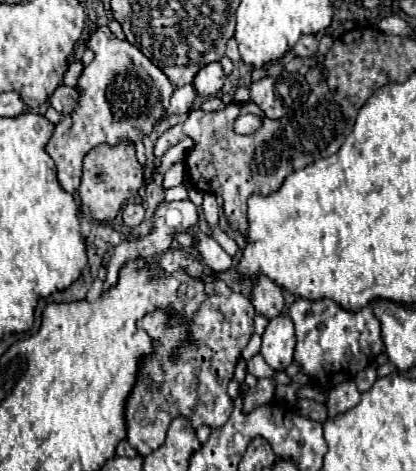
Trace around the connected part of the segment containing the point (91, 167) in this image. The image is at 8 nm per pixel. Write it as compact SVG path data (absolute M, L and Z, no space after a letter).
M101 144L93 148L83 160L83 176L77 190L80 210L97 222L111 222L121 212L125 202L137 196L141 182L143 182L143 166L135 158L133 144L117 144L117 146Z

